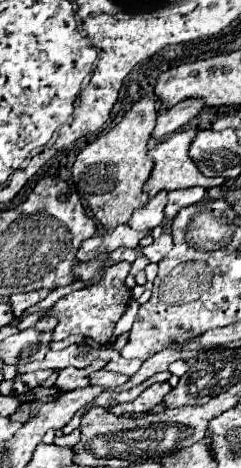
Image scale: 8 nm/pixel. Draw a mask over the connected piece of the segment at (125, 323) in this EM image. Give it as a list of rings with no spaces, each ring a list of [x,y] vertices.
[[[132,299],[130,301],[123,316],[119,319],[118,323],[116,324],[114,335],[112,336],[112,339],[110,339],[110,343],[107,343],[106,345],[101,345],[101,349],[105,350],[110,348],[110,346],[117,340],[117,338],[121,334],[130,331],[134,319],[138,313],[139,307],[140,305],[137,303],[135,299]]]

